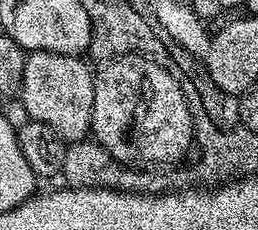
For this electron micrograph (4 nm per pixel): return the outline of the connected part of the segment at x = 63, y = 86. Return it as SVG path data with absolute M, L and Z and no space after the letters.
M34 50L25 55L20 87L25 117L46 125L62 140L85 139L89 135L86 133L90 130L90 117L96 114L96 81L82 60L73 54L57 54L52 50Z

